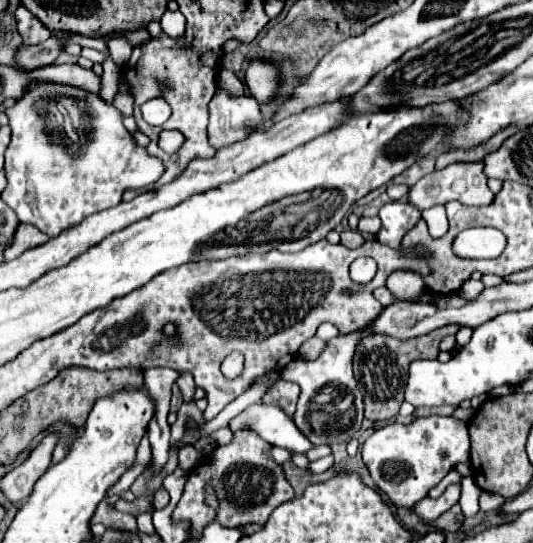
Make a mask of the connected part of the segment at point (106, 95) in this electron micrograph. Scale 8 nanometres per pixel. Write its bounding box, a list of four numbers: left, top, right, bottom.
[98,56,120,103]

